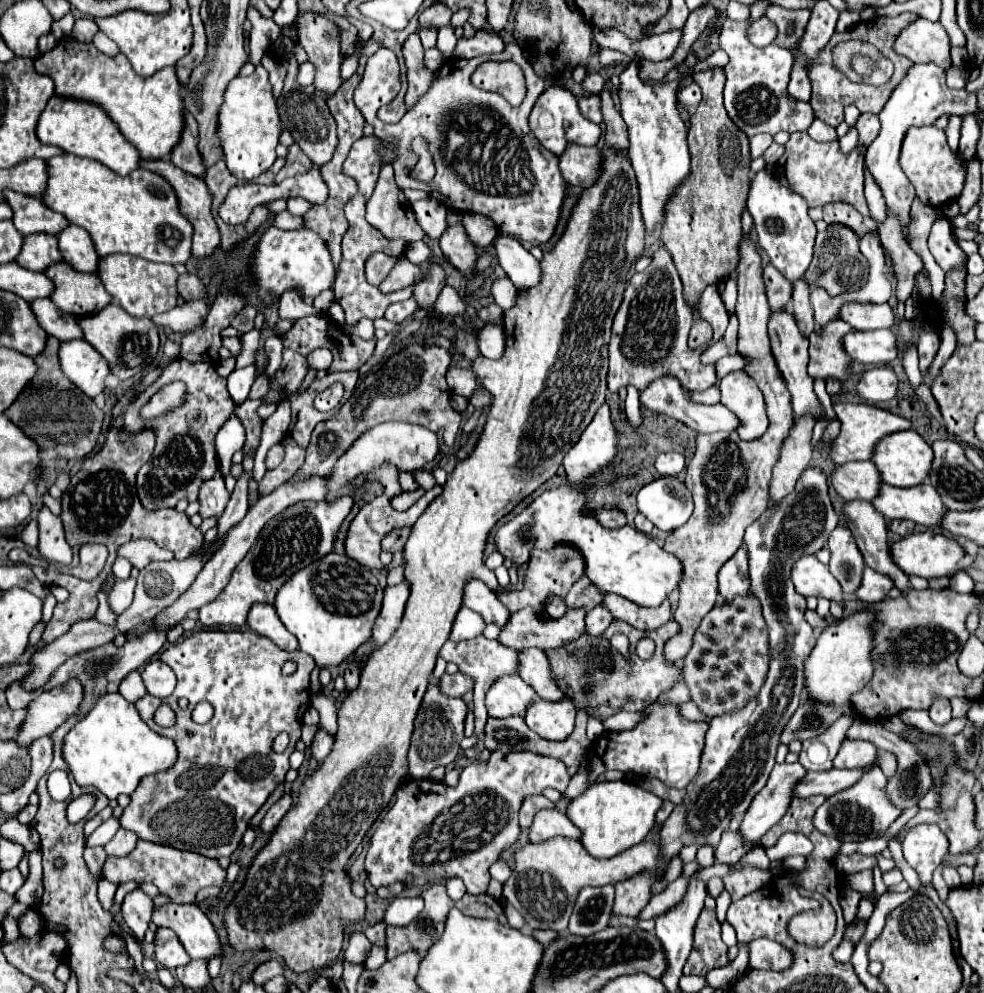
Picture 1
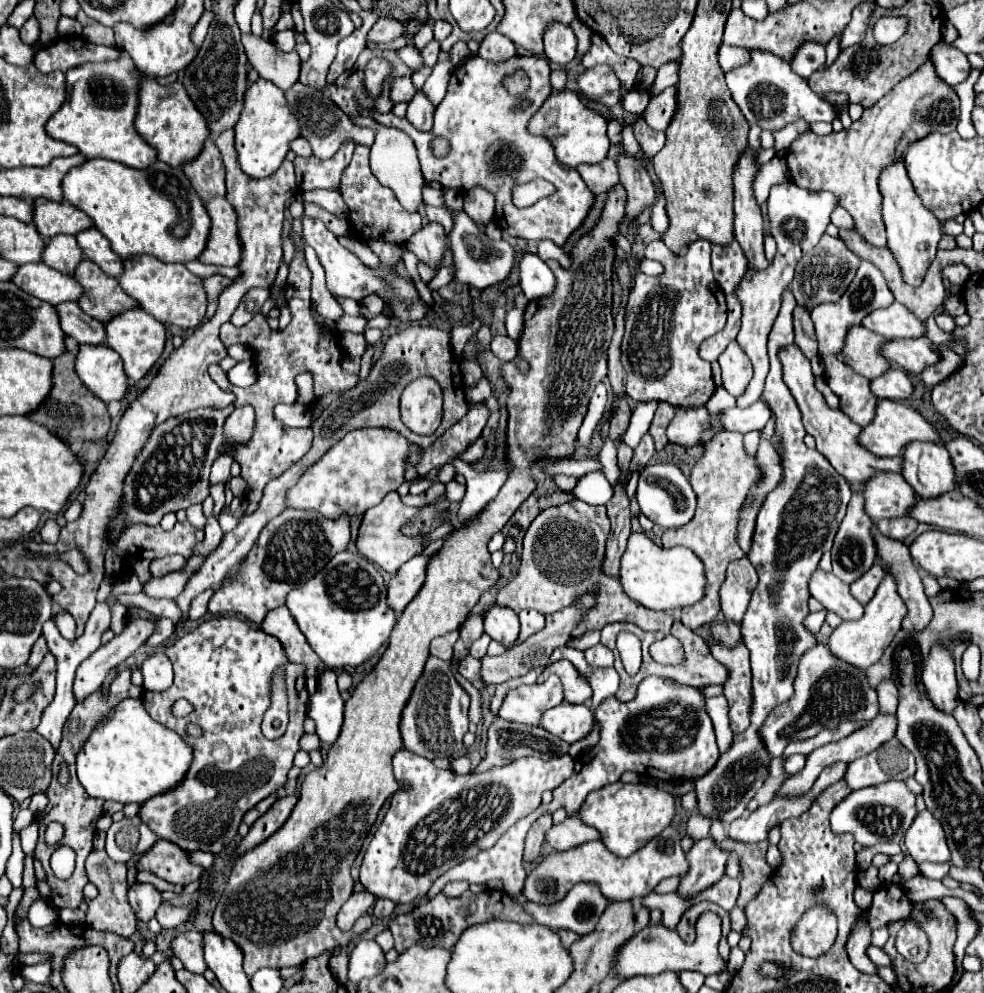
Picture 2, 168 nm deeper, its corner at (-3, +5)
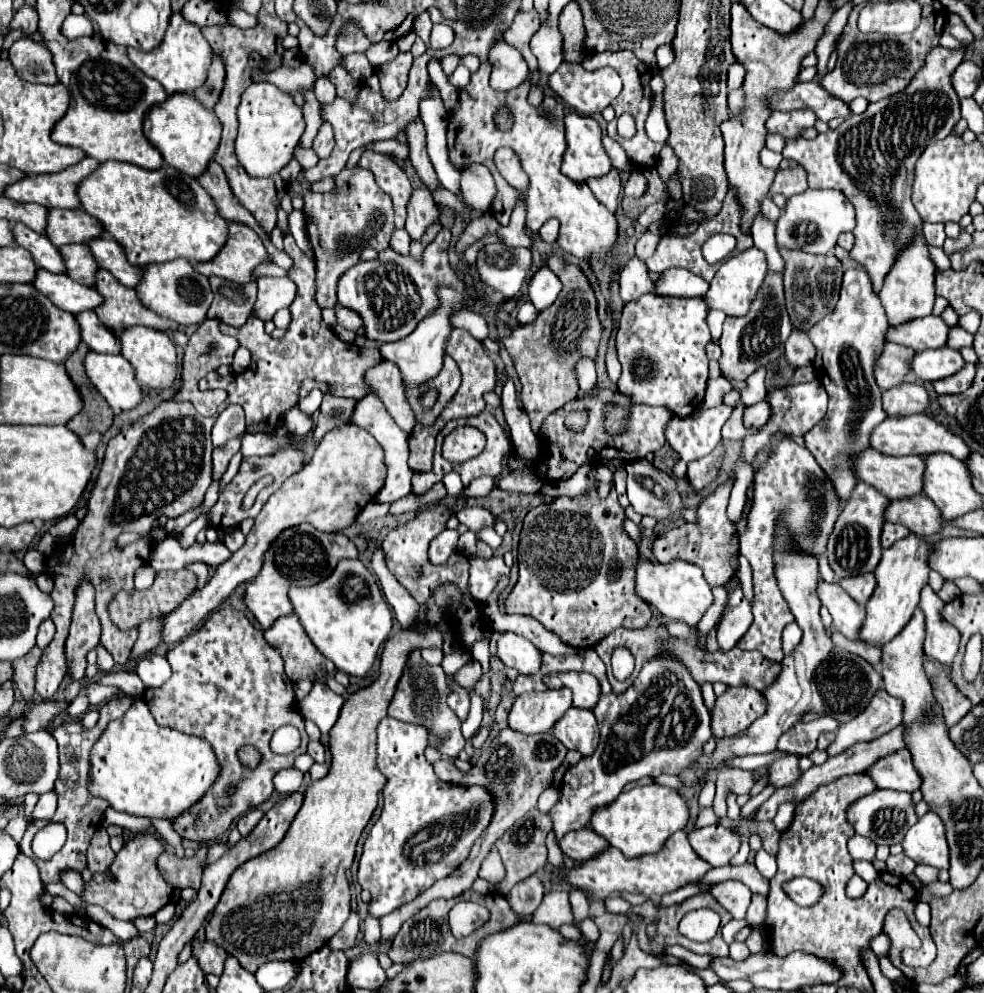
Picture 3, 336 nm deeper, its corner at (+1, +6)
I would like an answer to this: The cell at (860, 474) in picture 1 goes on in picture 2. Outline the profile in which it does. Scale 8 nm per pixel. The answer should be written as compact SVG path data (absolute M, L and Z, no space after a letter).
M876 473L868 483L862 487L864 501L866 501L866 513L874 519L890 519L898 515L906 515L908 505L914 501L912 487L904 481L900 473Z

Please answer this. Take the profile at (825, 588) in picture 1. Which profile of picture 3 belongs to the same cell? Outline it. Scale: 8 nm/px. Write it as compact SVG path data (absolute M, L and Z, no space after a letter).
M820 580L820 602L832 614L832 626L848 640L860 640L860 628L866 618L866 608L856 604L838 584Z

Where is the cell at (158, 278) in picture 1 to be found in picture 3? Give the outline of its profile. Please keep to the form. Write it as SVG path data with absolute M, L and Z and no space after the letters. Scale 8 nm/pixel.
M172 260L168 264L152 264L144 268L144 276L136 288L142 304L158 316L170 318L180 326L200 324L206 320L206 312L212 304L212 290L206 276L200 276L188 260Z

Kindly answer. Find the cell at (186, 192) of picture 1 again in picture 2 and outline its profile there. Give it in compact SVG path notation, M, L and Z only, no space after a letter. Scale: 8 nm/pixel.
M220 195L202 203L210 215L212 227L210 227L206 249L198 259L202 263L212 263L212 265L228 265L228 267L238 265L242 247L236 231L234 207L226 201L226 197Z

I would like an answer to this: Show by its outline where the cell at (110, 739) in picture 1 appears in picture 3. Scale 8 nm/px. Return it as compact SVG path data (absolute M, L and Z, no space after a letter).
M136 700L128 708L124 720L114 720L106 728L104 736L100 736L96 742L96 748L92 748L92 792L108 800L114 810L126 812L130 816L142 816L148 820L174 820L198 804L218 776L220 764L212 746L198 736L188 736L184 732L158 726L144 700Z

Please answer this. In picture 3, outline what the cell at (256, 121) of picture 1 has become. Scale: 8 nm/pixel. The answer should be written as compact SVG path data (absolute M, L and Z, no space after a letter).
M254 82L242 94L242 102L238 106L238 120L240 130L236 138L236 156L244 170L250 176L258 178L278 174L294 158L294 148L306 128L302 108L294 104L294 98L280 92L274 84L268 82Z

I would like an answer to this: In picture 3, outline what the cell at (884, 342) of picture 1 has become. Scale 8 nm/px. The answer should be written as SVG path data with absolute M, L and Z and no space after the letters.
M952 348L920 352L912 358L912 372L918 380L942 380L964 368L964 358Z

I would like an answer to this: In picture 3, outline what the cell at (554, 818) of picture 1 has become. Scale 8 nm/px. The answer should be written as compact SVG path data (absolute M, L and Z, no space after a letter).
M584 828L584 830L576 830L576 832L568 832L568 836L564 836L564 840L560 840L560 848L562 852L576 860L576 862L584 862L584 860L592 860L598 854L602 854L610 844L598 836L592 828Z

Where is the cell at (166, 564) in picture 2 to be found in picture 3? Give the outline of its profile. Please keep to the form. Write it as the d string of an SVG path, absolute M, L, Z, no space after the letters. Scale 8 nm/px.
M180 568L180 570L172 570L172 572L160 572L160 574L156 574L152 588L148 588L144 592L132 592L132 598L130 598L132 602L128 602L128 598L112 598L112 602L108 604L110 620L120 630L136 628L142 620L164 616L164 614L170 614L172 610L176 610L188 596L192 596L196 592L196 586L198 586L198 578L188 568Z

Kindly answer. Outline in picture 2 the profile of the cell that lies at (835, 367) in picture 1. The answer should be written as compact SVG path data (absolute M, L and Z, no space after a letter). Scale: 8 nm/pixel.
M852 325L846 333L846 341L842 351L838 353L838 359L866 379L880 377L880 373L888 371L888 361L878 353L882 341L884 337L872 333L870 329L862 325Z

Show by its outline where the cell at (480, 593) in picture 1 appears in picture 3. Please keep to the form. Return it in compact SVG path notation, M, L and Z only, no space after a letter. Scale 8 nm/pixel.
M512 632L500 636L498 658L506 666L516 668L520 674L536 674L542 666L542 652L522 636L514 636Z

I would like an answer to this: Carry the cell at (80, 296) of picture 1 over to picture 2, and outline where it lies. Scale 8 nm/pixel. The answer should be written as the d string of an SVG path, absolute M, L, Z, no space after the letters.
M88 259L80 261L74 279L82 285L82 297L78 299L80 309L102 323L126 309L138 307L136 301L120 289L114 277L102 273L102 269Z

